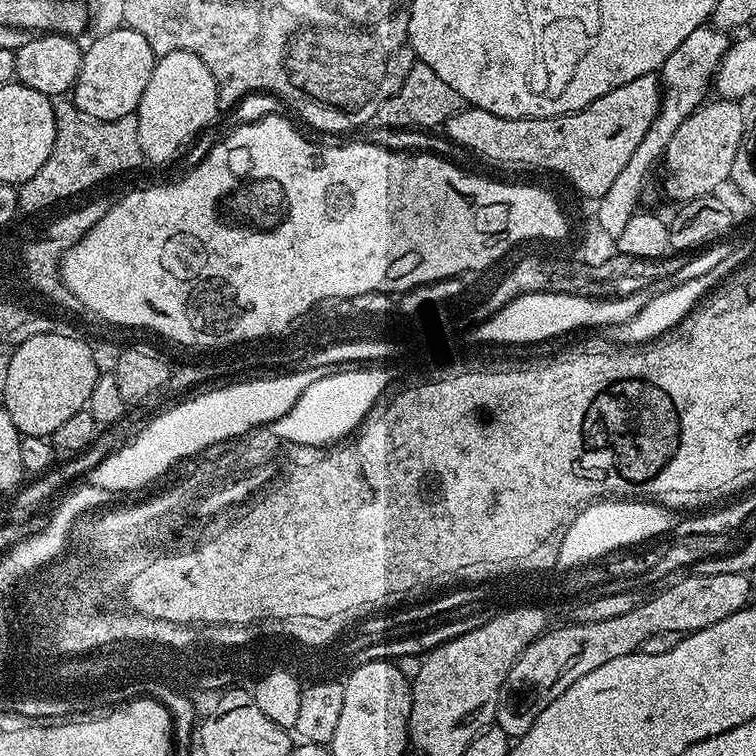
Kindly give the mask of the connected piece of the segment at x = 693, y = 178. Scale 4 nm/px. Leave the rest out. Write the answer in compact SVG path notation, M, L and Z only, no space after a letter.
M709 99L692 111L690 118L686 118L686 122L682 122L682 126L678 126L674 138L670 138L670 146L666 146L664 151L662 157L664 192L670 199L676 200L677 205L687 204L690 200L713 195L724 183L726 175L731 174L731 168L734 166L734 158L738 154L740 143L744 137L746 108L743 103L734 100L715 99Z

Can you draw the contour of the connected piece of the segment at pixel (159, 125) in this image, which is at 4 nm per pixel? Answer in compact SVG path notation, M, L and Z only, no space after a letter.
M171 52L157 59L154 74L146 85L146 94L136 107L138 138L144 151L145 161L150 165L164 164L180 152L180 147L191 136L196 136L218 113L216 83L210 70L189 52Z

